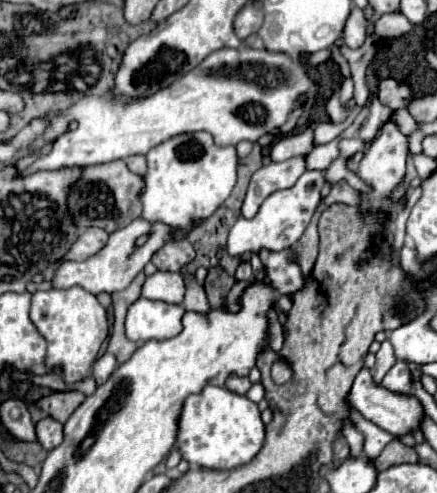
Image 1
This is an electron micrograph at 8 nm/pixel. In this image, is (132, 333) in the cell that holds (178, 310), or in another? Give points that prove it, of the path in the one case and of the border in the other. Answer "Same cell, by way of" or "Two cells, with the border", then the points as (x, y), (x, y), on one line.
Same cell, by way of (147, 332)

